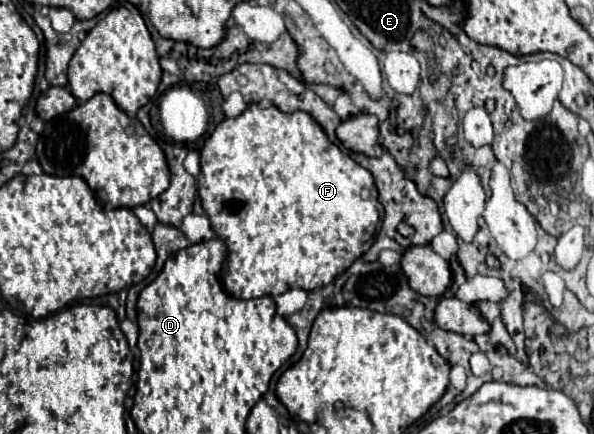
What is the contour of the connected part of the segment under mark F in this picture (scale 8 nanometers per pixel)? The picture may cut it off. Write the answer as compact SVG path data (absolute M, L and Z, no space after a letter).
M249 103L247 109L239 117L225 119L223 123L219 123L215 127L215 131L205 141L205 147L201 151L201 173L197 177L197 191L199 191L199 199L203 203L203 209L205 209L207 217L211 219L213 231L227 245L227 259L221 267L221 283L223 283L225 291L237 299L257 299L263 295L277 297L283 291L289 291L295 287L313 291L317 287L329 285L337 275L341 275L347 267L351 267L353 261L357 261L359 257L363 257L369 251L369 247L375 243L375 237L379 233L383 213L385 213L383 205L377 199L379 193L377 193L375 179L365 167L355 163L347 153L343 153L335 143L331 143L323 131L323 127L319 127L319 123L311 115L307 115L305 111L283 113L275 105L261 107L257 103Z

